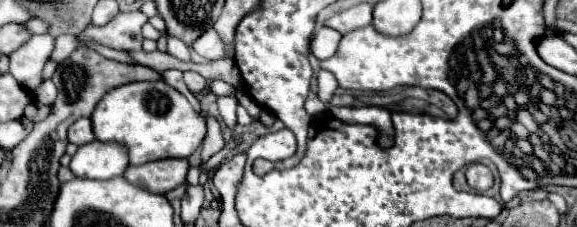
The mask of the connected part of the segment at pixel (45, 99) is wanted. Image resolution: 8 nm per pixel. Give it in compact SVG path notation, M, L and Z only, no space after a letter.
M46 80L34 94L36 94L36 100L38 100L38 102L42 102L42 104L46 104L46 106L52 106L54 100L56 100L58 90L56 90L56 86L54 86L52 80Z

